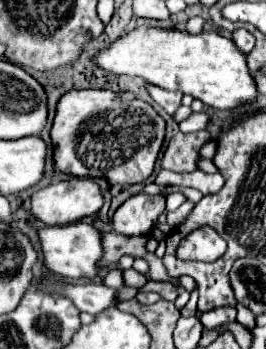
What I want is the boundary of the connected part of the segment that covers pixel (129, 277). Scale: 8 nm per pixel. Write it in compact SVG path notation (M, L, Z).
M133 268L131 270L123 270L123 278L125 278L125 284L133 286L133 288L141 288L147 282L147 276L137 272L137 270L133 270Z

